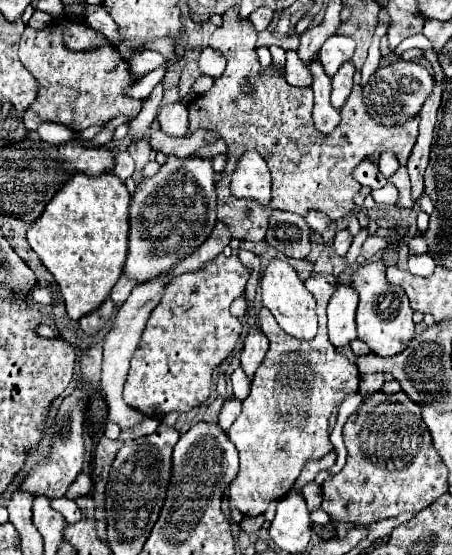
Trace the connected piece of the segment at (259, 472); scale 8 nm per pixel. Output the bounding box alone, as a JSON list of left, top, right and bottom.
[227,275,359,517]

